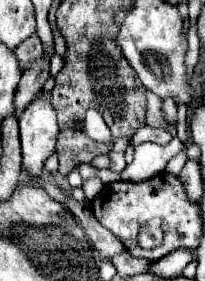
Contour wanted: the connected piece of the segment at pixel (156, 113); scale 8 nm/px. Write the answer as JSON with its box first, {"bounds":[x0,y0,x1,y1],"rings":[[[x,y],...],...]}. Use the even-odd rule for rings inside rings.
{"bounds":[146,91,176,135],"rings":[[[146,91],[146,99],[148,99],[148,109],[146,109],[146,123],[150,125],[150,127],[164,127],[164,129],[168,129],[172,135],[176,135],[176,129],[174,127],[168,127],[166,123],[164,123],[164,119],[162,119],[162,115],[160,115],[160,97],[156,97],[154,93],[150,93],[150,91]]]}

